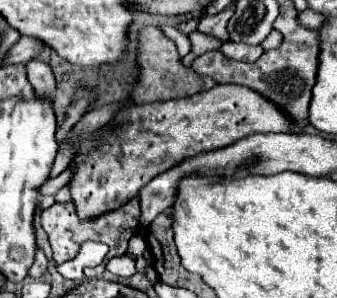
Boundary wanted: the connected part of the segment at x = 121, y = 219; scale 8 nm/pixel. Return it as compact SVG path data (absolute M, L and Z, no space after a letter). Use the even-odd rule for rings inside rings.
M132 198L130 202L126 202L124 206L120 206L118 210L110 210L106 214L100 214L96 218L90 218L90 220L80 220L78 212L74 210L74 204L72 202L66 202L66 204L54 204L50 208L46 208L42 212L42 228L46 230L48 234L48 240L52 244L52 250L54 250L54 260L56 264L62 264L66 260L72 260L78 256L80 252L80 246L86 242L86 240L94 240L94 242L104 242L110 246L106 258L102 264L98 264L96 268L84 268L84 274L88 278L96 278L96 276L102 276L104 274L104 268L106 268L106 262L114 256L122 256L126 254L126 248L128 248L128 240L130 236L134 236L140 228L140 210L138 210L138 198Z

